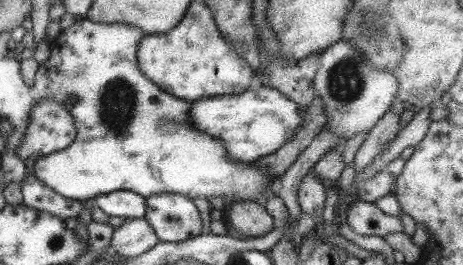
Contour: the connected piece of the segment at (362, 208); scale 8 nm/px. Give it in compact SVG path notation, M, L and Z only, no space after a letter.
M358 199L348 206L347 224L360 235L384 237L403 231L399 216L388 215L373 203Z

